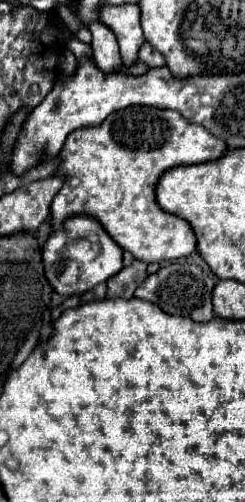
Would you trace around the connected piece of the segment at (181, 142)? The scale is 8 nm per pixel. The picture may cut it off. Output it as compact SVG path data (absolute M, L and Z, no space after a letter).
M128 106L112 112L102 124L82 128L80 134L70 134L62 152L62 166L58 172L65 176L62 190L54 196L52 202L52 226L60 228L64 218L74 214L88 214L100 220L112 240L120 244L120 248L128 250L134 258L142 262L164 262L188 256L196 250L196 234L192 226L176 216L160 210L156 202L156 182L160 176L176 166L214 162L224 156L226 142L208 134L204 126L196 126L184 118L176 110L158 110L154 106Z

